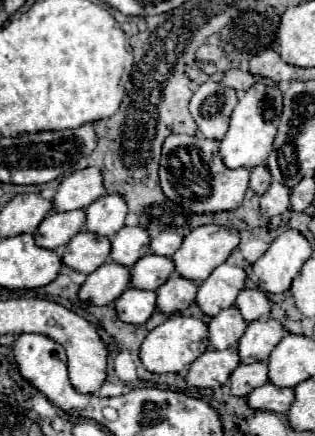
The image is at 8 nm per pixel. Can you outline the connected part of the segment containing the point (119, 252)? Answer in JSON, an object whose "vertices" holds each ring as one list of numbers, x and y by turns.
{"vertices":[[143,226,121,228,111,242,111,258,123,266,133,266,139,258,149,254,151,238]]}

